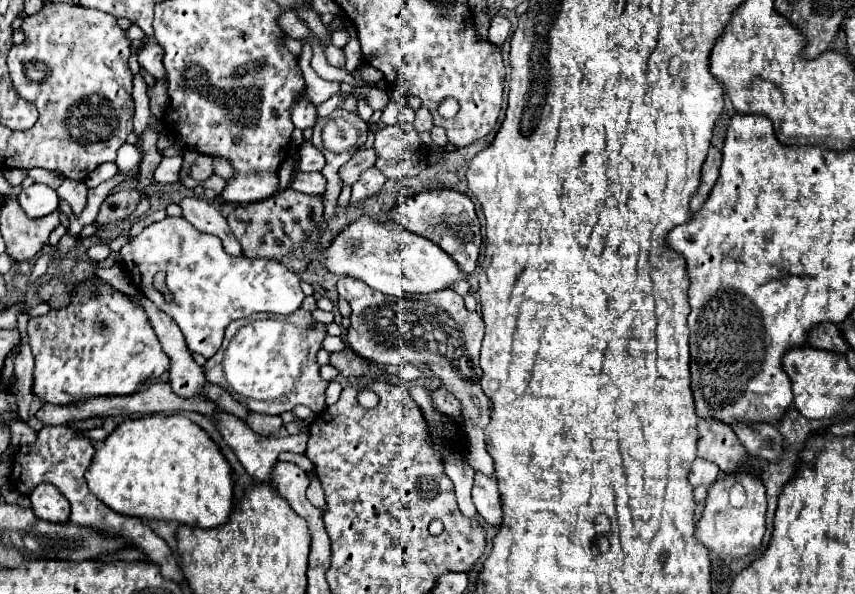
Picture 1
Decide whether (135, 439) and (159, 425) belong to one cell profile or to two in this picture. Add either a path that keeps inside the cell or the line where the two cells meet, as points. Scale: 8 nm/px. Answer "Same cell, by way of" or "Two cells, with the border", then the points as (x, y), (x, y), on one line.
Same cell, by way of (137, 440)

